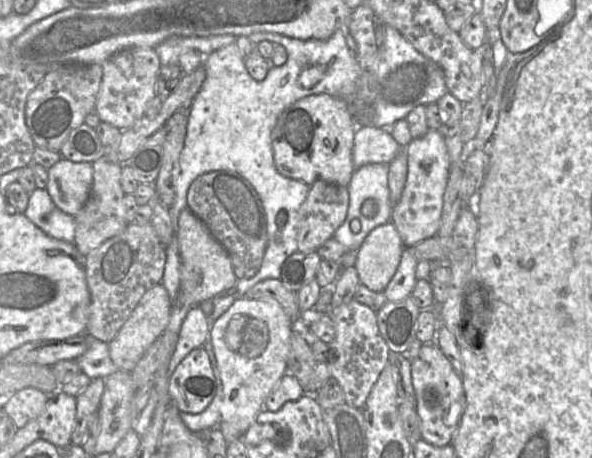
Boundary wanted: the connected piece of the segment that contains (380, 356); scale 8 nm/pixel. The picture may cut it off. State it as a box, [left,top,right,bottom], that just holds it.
[327,298,389,409]

